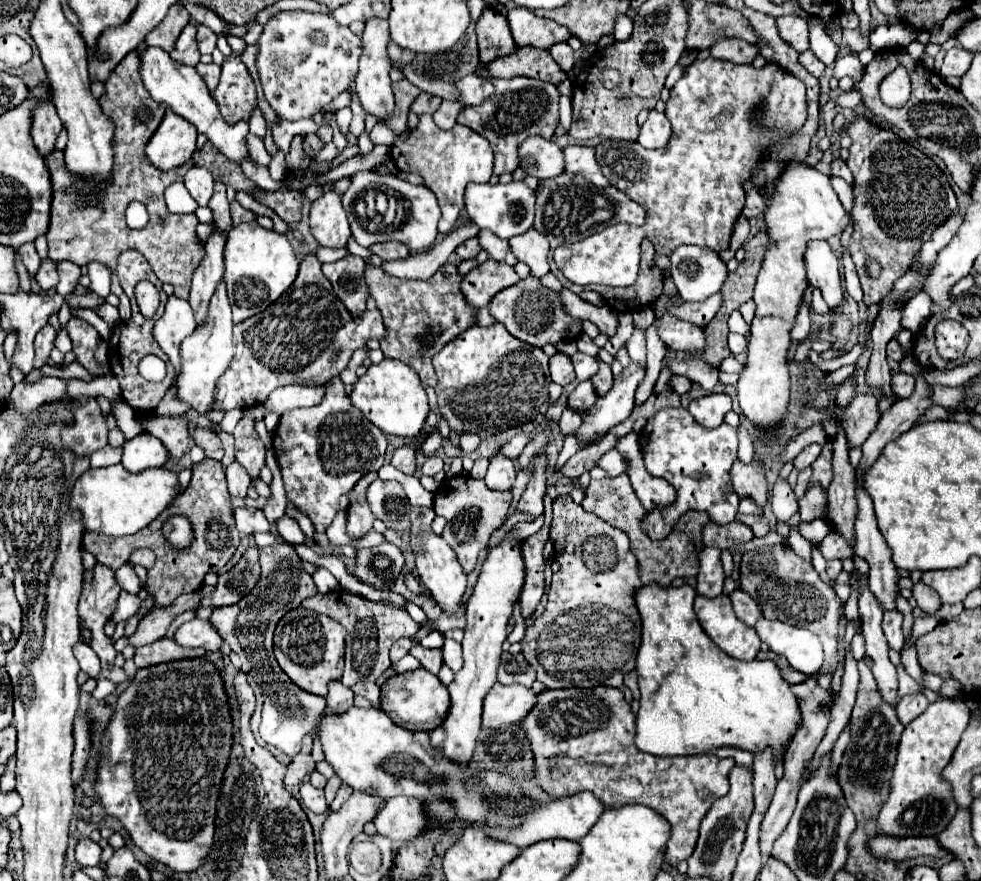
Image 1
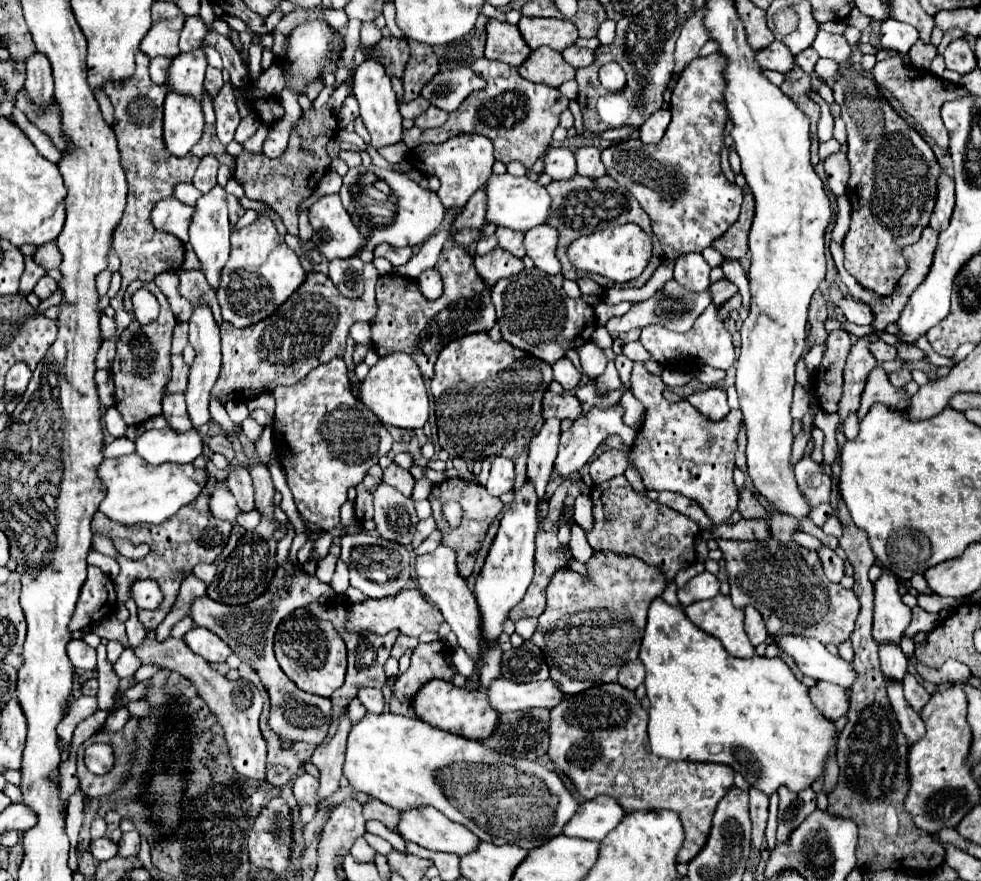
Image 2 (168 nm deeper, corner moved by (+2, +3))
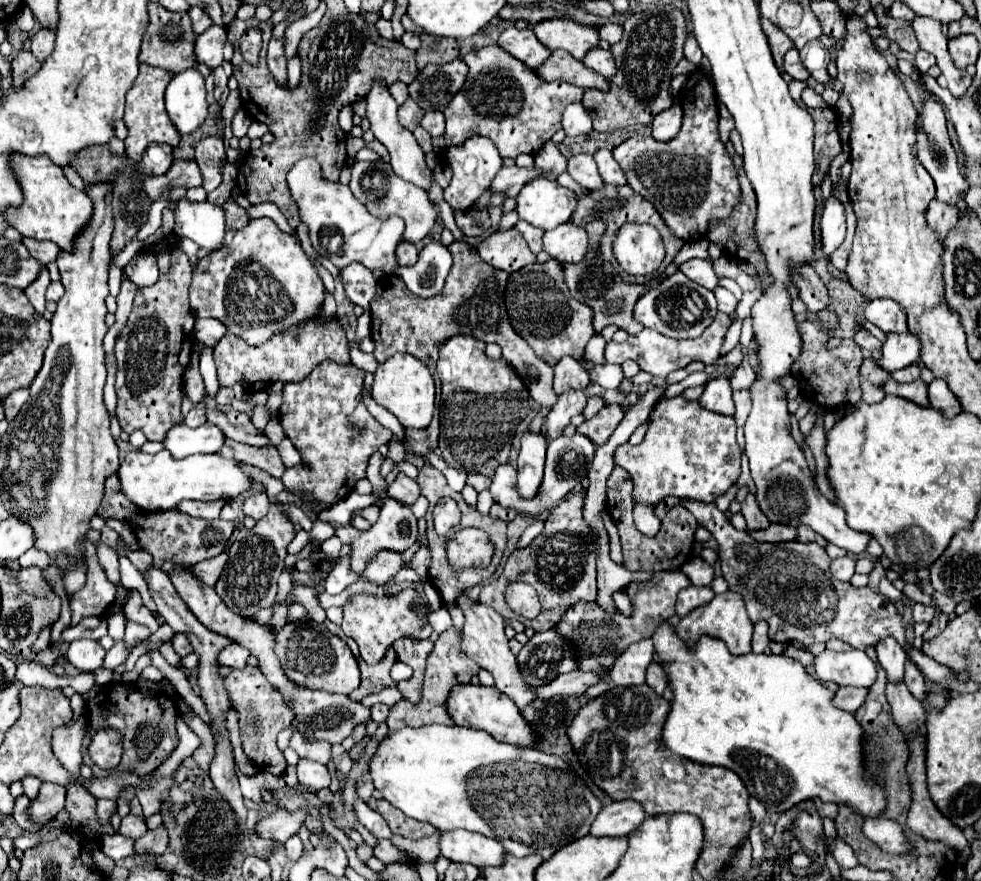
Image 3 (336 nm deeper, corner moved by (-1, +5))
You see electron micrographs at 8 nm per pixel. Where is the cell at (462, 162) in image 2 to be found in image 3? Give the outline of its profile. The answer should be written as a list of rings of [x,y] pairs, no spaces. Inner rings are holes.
[[[473,136],[471,140],[467,140],[461,146],[453,146],[447,148],[447,152],[443,154],[443,160],[451,166],[453,170],[453,180],[449,184],[449,188],[445,188],[445,200],[451,204],[451,208],[459,208],[459,210],[467,210],[469,206],[473,206],[479,196],[489,190],[491,180],[495,178],[495,174],[499,172],[499,168],[503,166],[503,160],[495,148],[495,144],[491,144],[491,140],[487,140],[485,136]]]

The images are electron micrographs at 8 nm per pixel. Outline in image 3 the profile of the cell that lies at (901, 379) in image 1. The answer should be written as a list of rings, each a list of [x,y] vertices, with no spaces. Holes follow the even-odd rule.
[[[911,364],[907,368],[901,368],[901,370],[895,370],[891,372],[891,376],[897,380],[897,382],[913,382],[919,378],[919,366],[917,364]]]

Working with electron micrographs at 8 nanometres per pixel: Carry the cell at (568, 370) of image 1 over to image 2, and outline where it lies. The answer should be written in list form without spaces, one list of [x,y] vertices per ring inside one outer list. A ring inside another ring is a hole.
[[[560,358],[560,362],[554,362],[552,368],[554,368],[554,380],[560,382],[564,390],[576,388],[582,380],[582,374],[578,372],[578,368],[572,364],[570,358]]]

